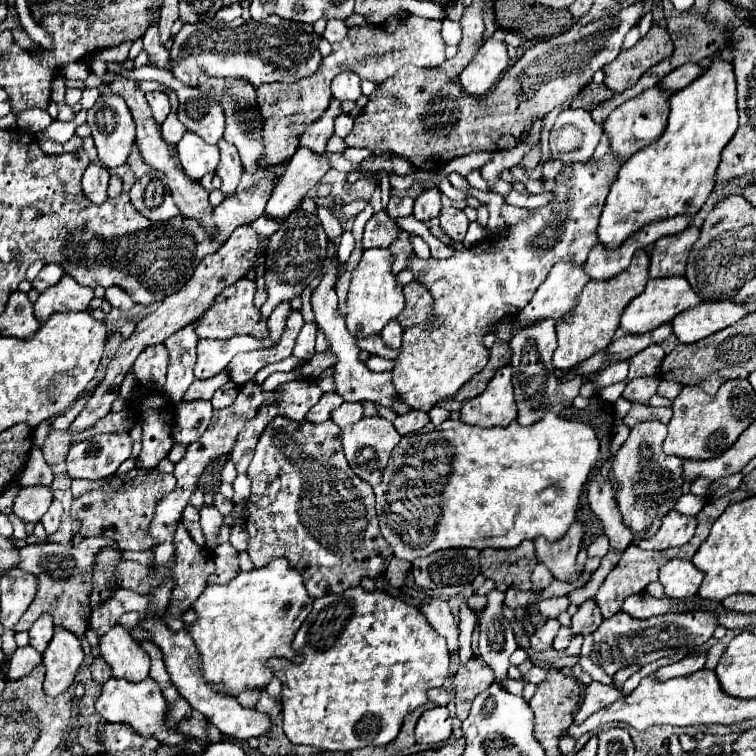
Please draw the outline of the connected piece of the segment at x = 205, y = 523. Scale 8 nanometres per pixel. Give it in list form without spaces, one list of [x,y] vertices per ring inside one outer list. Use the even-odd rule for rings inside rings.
[[[202,505],[200,509],[200,523],[202,523],[202,531],[204,531],[204,537],[206,537],[206,545],[214,541],[214,535],[218,531],[218,527],[222,525],[222,515],[218,513],[216,507],[212,505]]]

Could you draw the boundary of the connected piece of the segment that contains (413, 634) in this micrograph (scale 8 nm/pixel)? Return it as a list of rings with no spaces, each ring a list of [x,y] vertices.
[[[350,587],[342,595],[314,599],[314,607],[294,635],[292,647],[302,655],[302,663],[284,658],[268,661],[274,677],[282,683],[284,733],[292,743],[312,745],[320,751],[350,753],[368,745],[388,745],[396,739],[404,717],[428,701],[426,691],[442,687],[448,677],[450,651],[446,639],[430,627],[416,607],[384,591]]]

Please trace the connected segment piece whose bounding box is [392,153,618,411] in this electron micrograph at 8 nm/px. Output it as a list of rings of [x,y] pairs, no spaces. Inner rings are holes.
[[[606,153],[606,157],[598,163],[580,163],[580,165],[568,165],[562,169],[562,173],[556,177],[554,187],[554,201],[550,201],[546,207],[536,209],[534,215],[528,221],[522,221],[516,227],[506,227],[502,235],[490,235],[490,239],[478,243],[470,249],[460,249],[448,259],[420,259],[410,257],[406,261],[406,271],[414,273],[414,279],[422,283],[432,293],[432,311],[430,319],[426,323],[418,323],[414,327],[406,327],[402,335],[402,347],[398,357],[394,359],[392,379],[394,387],[404,403],[408,403],[412,409],[424,409],[430,411],[438,399],[452,397],[472,375],[484,369],[488,363],[488,349],[484,347],[482,339],[490,325],[498,323],[508,317],[508,313],[516,315],[532,299],[534,291],[542,285],[548,271],[560,261],[572,261],[572,263],[584,263],[588,251],[598,243],[596,225],[608,195],[610,185],[614,183],[618,173],[616,159]]]

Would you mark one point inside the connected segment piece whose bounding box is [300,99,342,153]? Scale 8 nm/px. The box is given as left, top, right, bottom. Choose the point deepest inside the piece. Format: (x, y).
(315, 137)

